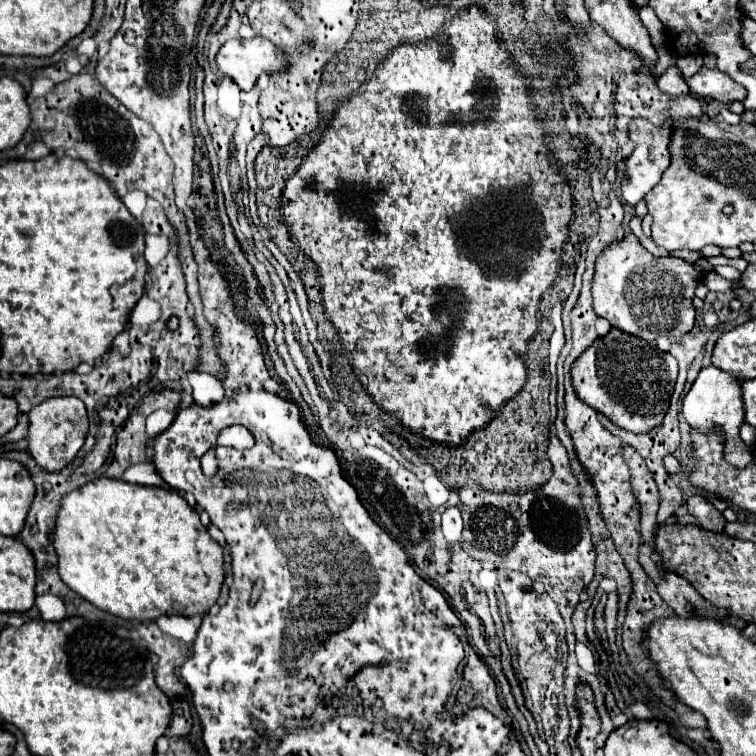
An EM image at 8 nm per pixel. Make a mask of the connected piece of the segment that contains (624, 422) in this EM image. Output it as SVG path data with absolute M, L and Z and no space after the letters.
M612 328L606 336L596 338L594 344L572 364L572 386L582 402L586 402L596 412L604 414L612 424L628 432L640 434L640 432L650 432L652 428L662 424L668 412L676 374L678 374L678 364L668 352L660 352L654 342L646 342L642 338Z

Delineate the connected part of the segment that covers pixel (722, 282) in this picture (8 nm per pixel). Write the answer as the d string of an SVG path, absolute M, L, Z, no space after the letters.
M708 274L704 278L704 284L708 286L710 292L728 292L728 290L734 290L734 284L726 278L720 278L718 274Z

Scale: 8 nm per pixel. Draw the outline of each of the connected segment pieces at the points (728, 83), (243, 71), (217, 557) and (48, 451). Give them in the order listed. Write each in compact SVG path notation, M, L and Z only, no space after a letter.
M702 66L696 74L686 76L684 82L688 84L690 92L706 98L714 98L720 102L734 102L734 100L744 100L746 98L746 90L742 84L736 84L728 74L720 72L718 68L706 68Z
M264 38L228 40L216 54L218 70L248 92L256 84L262 72L274 72L286 68L282 52L278 52Z
M98 478L62 498L54 528L54 550L62 582L96 608L124 620L156 620L158 616L196 616L212 608L224 580L222 550L208 536L196 510L174 490Z
M54 396L38 406L34 406L28 414L28 454L34 462L46 472L58 472L68 466L76 452L82 448L88 434L88 416L84 410L84 402L68 396Z

